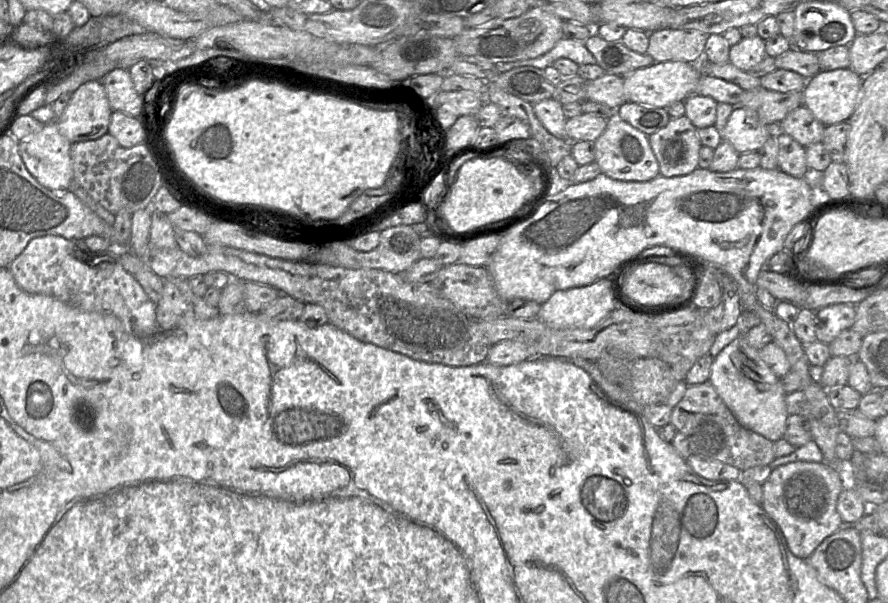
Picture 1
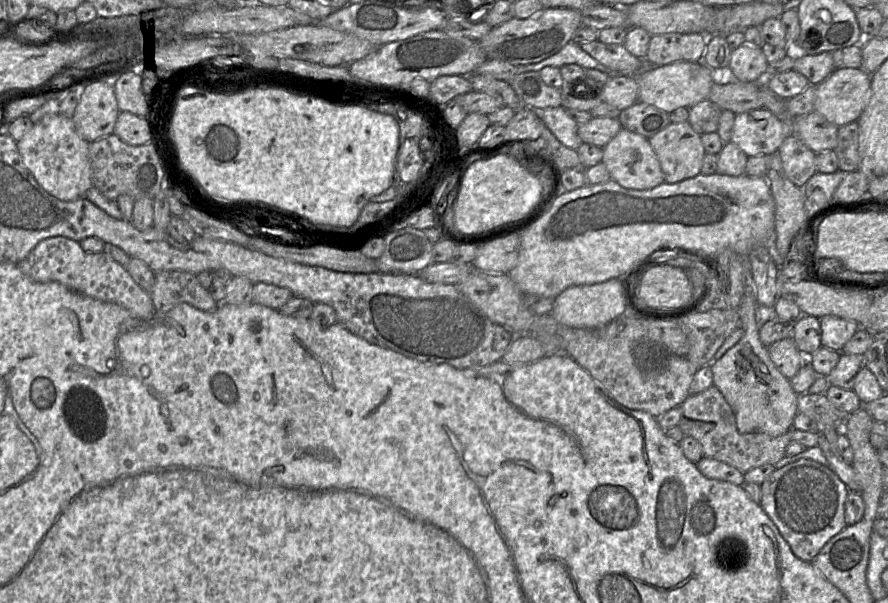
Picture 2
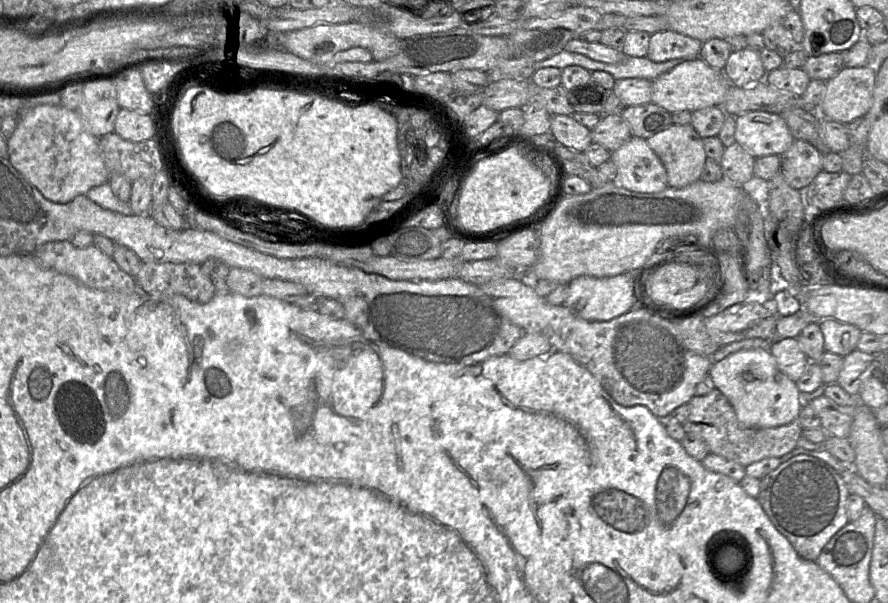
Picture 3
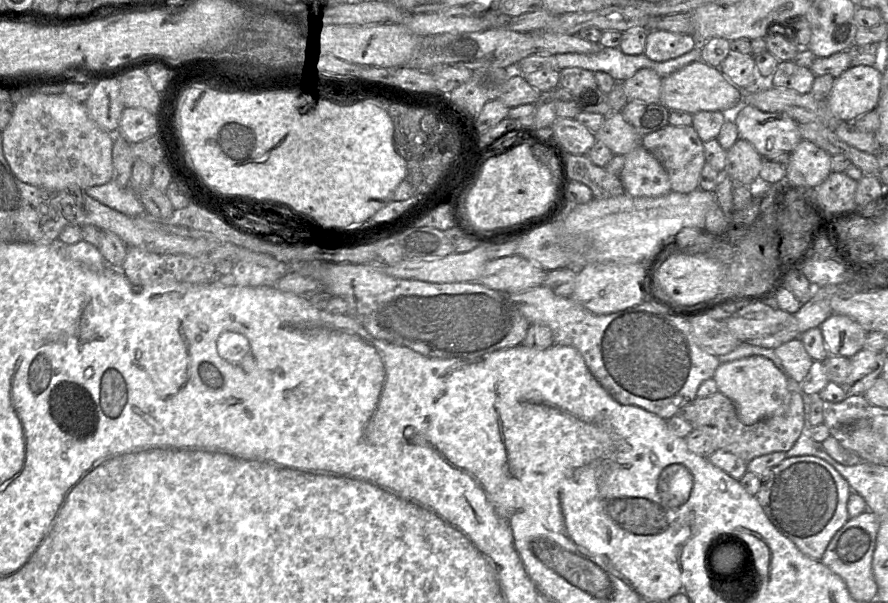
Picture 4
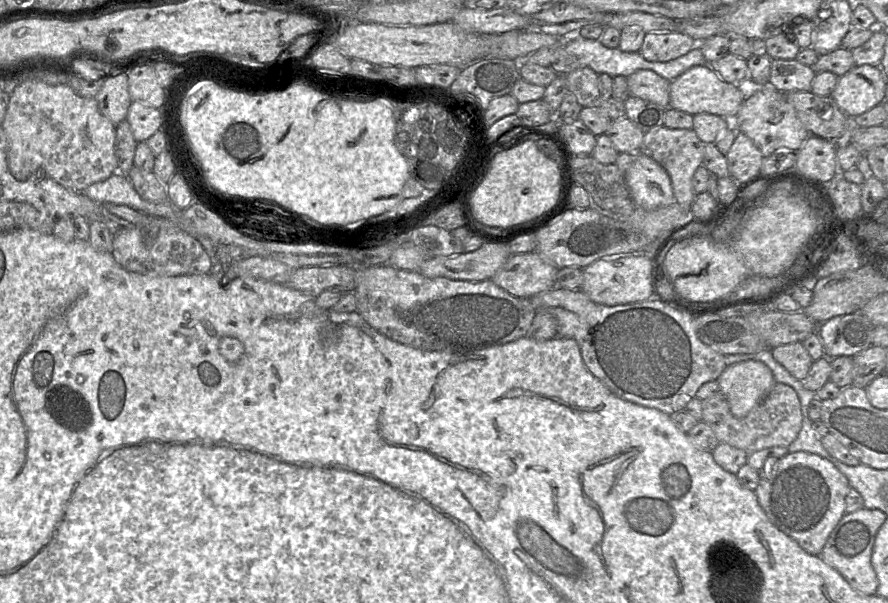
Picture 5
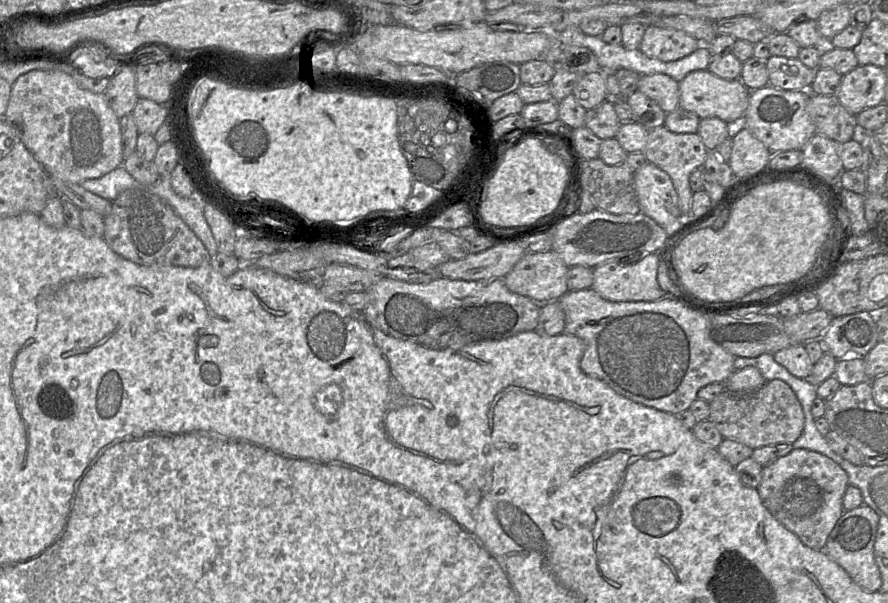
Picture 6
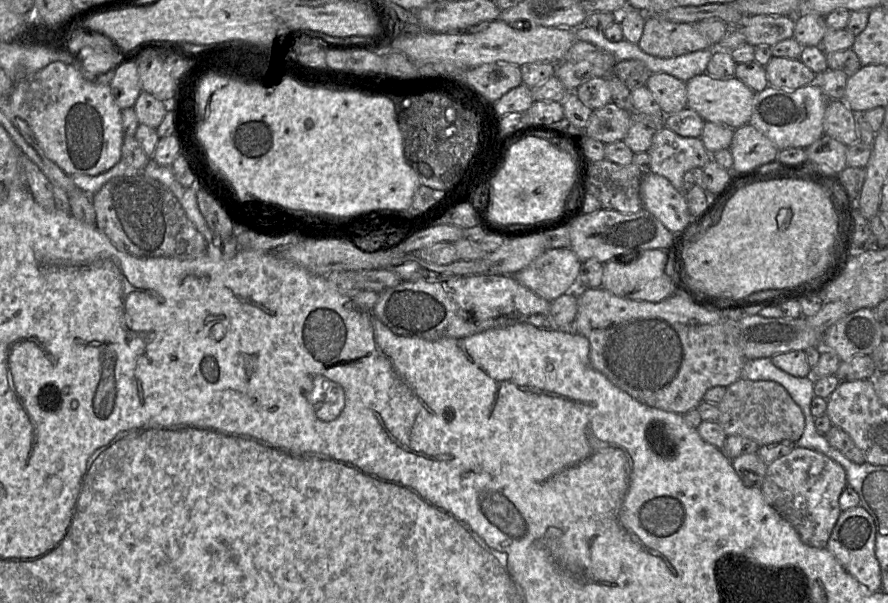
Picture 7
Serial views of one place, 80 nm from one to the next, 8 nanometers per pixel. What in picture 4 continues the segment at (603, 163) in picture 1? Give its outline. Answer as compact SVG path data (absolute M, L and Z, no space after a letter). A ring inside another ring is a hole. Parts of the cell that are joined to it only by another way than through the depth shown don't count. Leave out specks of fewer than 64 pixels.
M642 145L625 155L619 178L625 192L633 197L660 197L671 191L666 170Z

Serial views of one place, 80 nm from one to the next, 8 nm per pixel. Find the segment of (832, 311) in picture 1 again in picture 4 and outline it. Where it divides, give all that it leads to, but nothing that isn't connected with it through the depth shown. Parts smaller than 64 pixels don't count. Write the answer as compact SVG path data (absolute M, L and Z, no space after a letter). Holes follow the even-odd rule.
M832 314L820 325L828 355L853 357L864 348L868 335L858 322L852 318Z

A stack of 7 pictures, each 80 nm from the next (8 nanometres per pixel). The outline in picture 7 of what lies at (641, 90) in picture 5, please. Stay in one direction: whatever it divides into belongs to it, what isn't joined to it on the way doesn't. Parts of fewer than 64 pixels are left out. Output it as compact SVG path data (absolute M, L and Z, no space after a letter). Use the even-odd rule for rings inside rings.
M651 74L646 87L652 92L664 115L675 114L687 107L686 83L672 75Z

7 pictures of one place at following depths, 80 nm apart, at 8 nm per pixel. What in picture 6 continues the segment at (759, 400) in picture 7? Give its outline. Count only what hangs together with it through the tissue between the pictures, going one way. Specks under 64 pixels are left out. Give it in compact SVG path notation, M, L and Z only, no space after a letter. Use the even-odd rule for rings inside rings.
M774 379L752 393L735 393L725 389L709 402L712 421L723 438L743 443L753 449L781 443L792 444L805 426L802 405L792 388L784 381Z

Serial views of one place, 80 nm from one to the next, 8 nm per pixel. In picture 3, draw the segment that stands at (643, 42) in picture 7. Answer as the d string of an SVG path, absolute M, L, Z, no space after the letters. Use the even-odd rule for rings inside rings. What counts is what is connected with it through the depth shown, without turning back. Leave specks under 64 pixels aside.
M671 30L658 31L650 35L646 57L653 62L665 62L699 57L702 42Z

